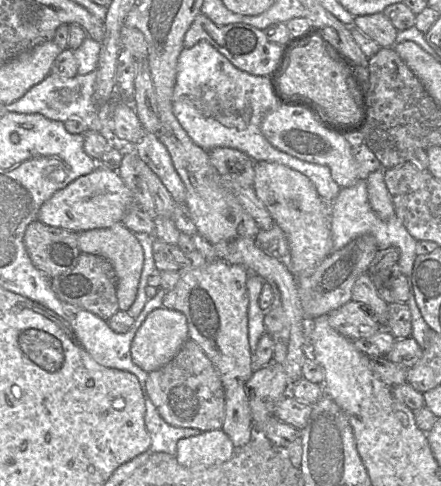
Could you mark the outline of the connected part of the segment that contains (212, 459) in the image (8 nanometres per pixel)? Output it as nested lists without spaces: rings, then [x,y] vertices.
[[[220,429],[180,439],[175,457],[185,467],[211,467],[229,461],[235,450],[231,439]]]

